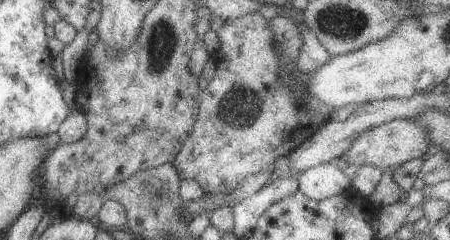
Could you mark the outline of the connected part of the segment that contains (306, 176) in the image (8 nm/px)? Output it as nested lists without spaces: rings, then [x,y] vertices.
[[[333,162],[302,170],[297,182],[300,193],[314,201],[335,196],[346,190],[351,191],[351,181]]]

